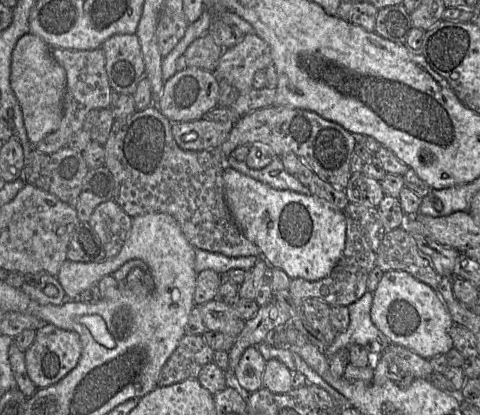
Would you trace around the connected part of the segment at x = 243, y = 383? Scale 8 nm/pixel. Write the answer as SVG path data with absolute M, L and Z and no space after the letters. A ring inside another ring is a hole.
M257 346L248 347L233 372L233 383L244 394L250 394L262 388L266 362Z

